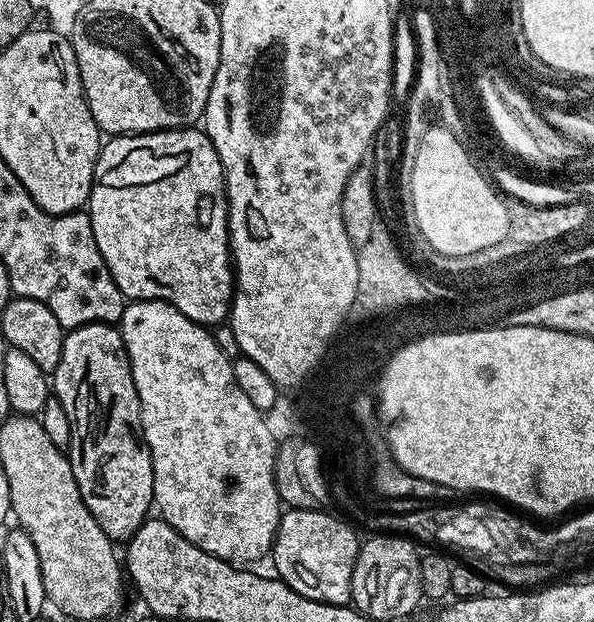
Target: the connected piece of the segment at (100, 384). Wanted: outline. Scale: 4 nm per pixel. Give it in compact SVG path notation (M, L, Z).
M84 323L80 327L71 328L64 337L62 361L58 361L58 369L51 372L50 387L54 392L54 398L63 405L70 417L72 440L66 449L66 454L68 460L72 462L74 481L78 481L78 489L82 493L82 501L86 501L86 509L90 509L94 521L98 521L98 525L102 525L102 529L107 533L109 539L113 541L119 541L119 539L127 541L131 539L132 534L144 524L145 519L149 518L150 512L154 507L152 497L152 454L148 452L148 447L144 444L144 436L140 430L140 402L138 401L138 393L134 385L132 369L128 366L128 350L124 348L124 342L119 330L111 323Z

